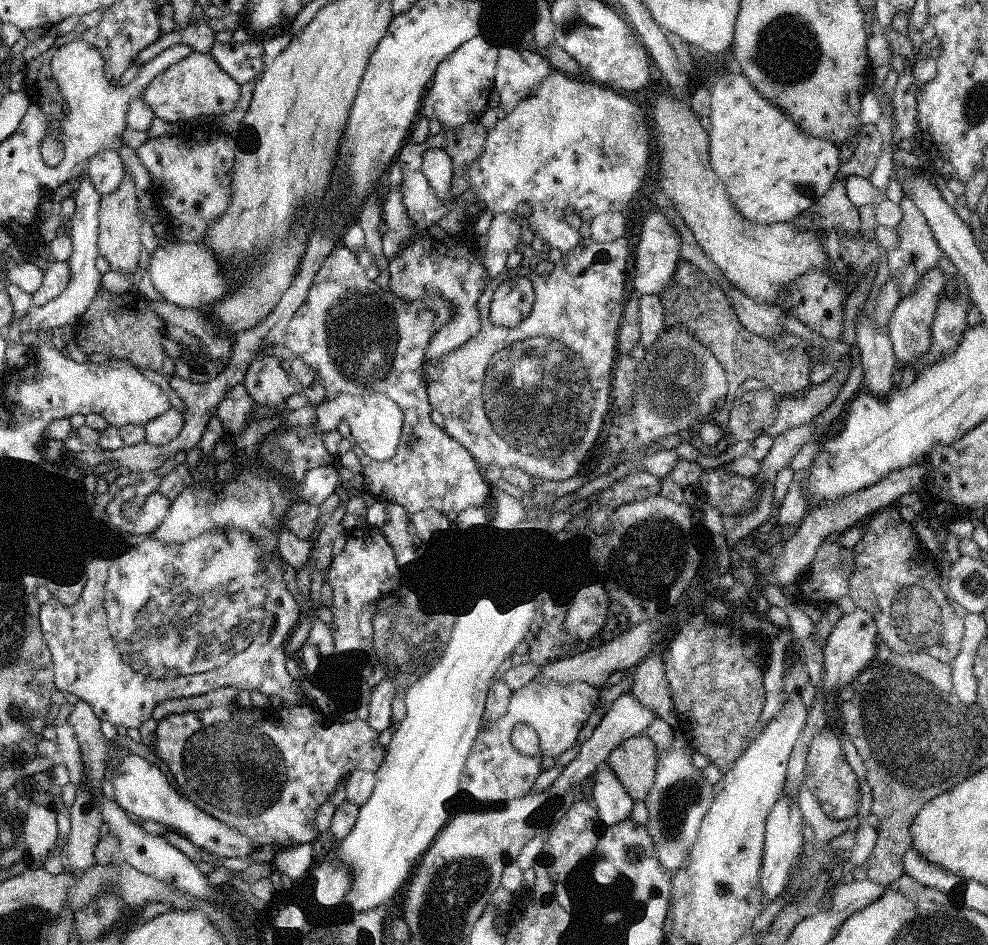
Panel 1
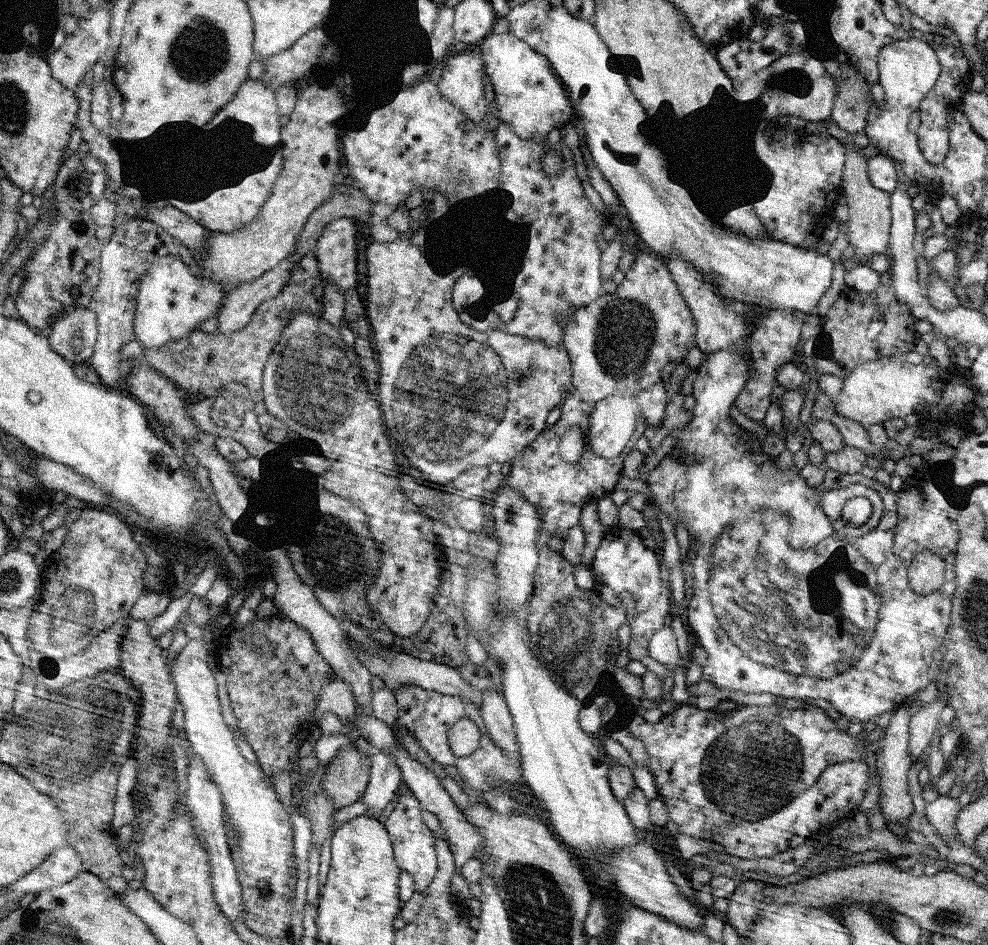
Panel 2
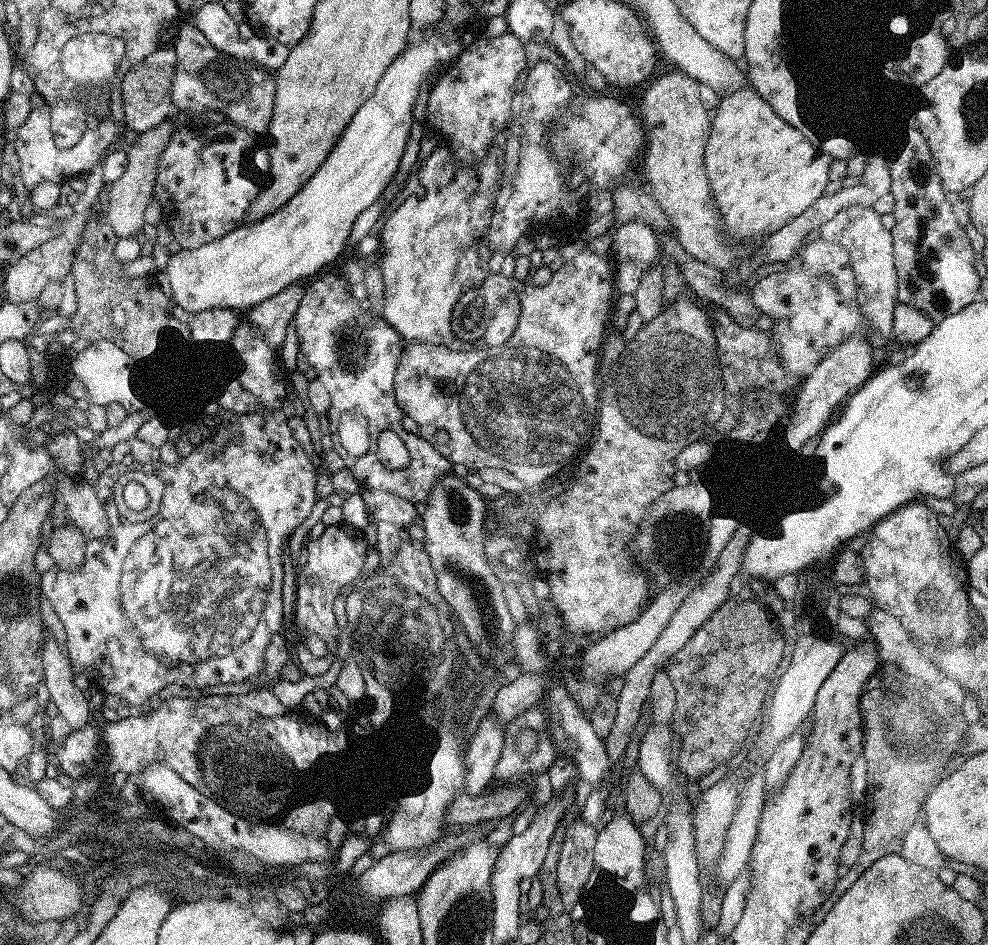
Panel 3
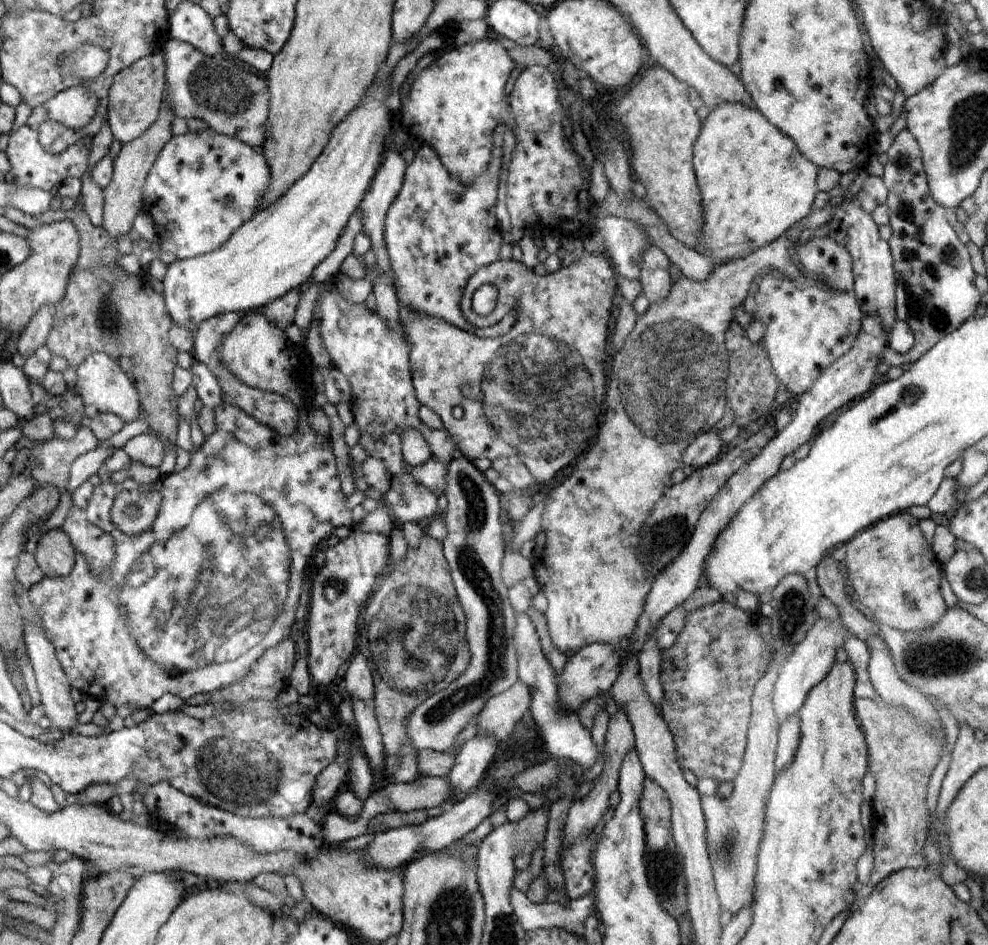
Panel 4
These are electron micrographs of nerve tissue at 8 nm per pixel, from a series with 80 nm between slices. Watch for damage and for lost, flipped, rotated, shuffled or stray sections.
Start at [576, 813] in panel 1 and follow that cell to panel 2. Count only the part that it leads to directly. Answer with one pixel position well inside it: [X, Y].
[412, 842]

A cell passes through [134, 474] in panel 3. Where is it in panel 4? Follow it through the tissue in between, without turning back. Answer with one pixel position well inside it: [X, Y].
[135, 513]

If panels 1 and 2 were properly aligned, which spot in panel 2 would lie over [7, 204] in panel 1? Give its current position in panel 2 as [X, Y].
[980, 204]

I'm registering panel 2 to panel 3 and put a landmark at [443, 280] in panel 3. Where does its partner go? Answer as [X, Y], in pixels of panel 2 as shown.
[537, 267]

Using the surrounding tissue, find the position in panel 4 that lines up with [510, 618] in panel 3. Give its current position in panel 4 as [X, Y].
[514, 623]

